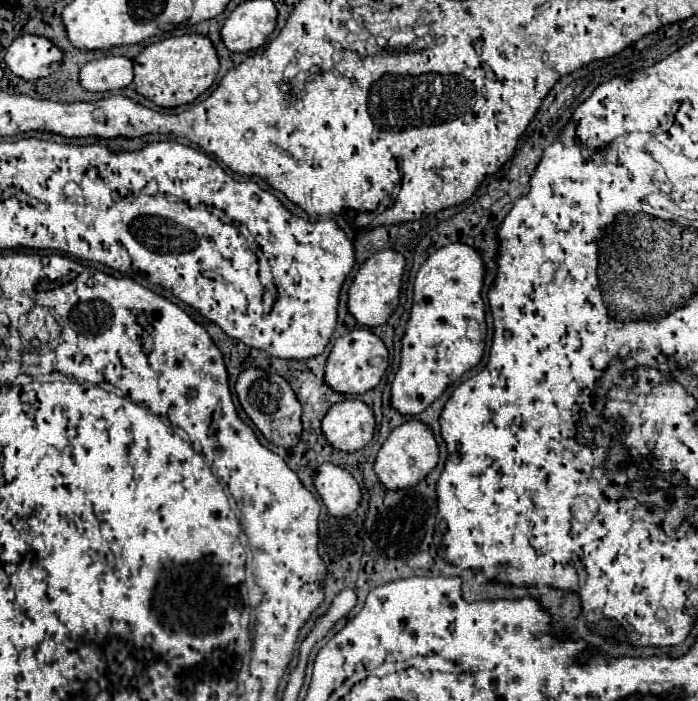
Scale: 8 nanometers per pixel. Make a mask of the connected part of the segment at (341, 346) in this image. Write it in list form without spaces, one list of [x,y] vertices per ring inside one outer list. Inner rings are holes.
[[[355,329],[347,335],[341,335],[327,357],[325,365],[325,383],[341,395],[361,395],[373,389],[387,369],[387,349],[383,341],[367,329]]]

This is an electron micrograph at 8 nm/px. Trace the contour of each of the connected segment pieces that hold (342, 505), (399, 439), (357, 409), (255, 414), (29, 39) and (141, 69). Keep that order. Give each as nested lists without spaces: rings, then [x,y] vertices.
[[[333,463],[319,465],[313,485],[333,517],[345,517],[359,507],[361,487],[343,467]]]
[[[407,421],[391,431],[387,441],[381,445],[375,457],[375,475],[389,491],[399,491],[407,487],[415,487],[439,461],[439,449],[431,429],[421,421]]]
[[[359,399],[333,405],[321,421],[321,431],[333,449],[351,453],[363,449],[375,429],[373,411]]]
[[[245,369],[235,381],[235,393],[247,417],[253,421],[253,425],[263,433],[263,437],[269,443],[277,447],[293,447],[299,441],[301,405],[283,377],[267,373],[263,369]]]
[[[23,35],[11,43],[3,61],[13,75],[25,81],[35,81],[57,71],[61,65],[61,51],[45,37]]]
[[[181,35],[157,41],[144,49],[139,57],[135,57],[133,65],[135,65],[135,79],[133,79],[135,91],[163,109],[179,107],[197,99],[213,85],[219,71],[215,47],[203,35]]]

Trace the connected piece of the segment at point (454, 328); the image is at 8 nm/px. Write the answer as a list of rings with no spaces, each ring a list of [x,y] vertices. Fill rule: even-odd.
[[[467,245],[441,247],[421,265],[413,283],[413,307],[401,339],[401,369],[391,383],[391,407],[401,415],[419,415],[447,385],[475,367],[484,353],[484,335],[479,323],[485,321],[481,299],[483,261]]]

